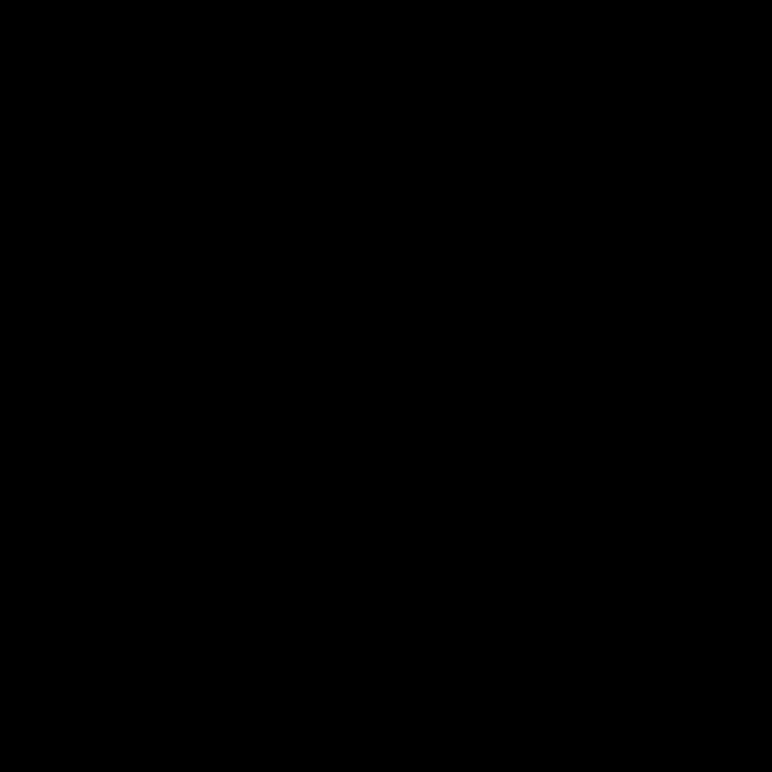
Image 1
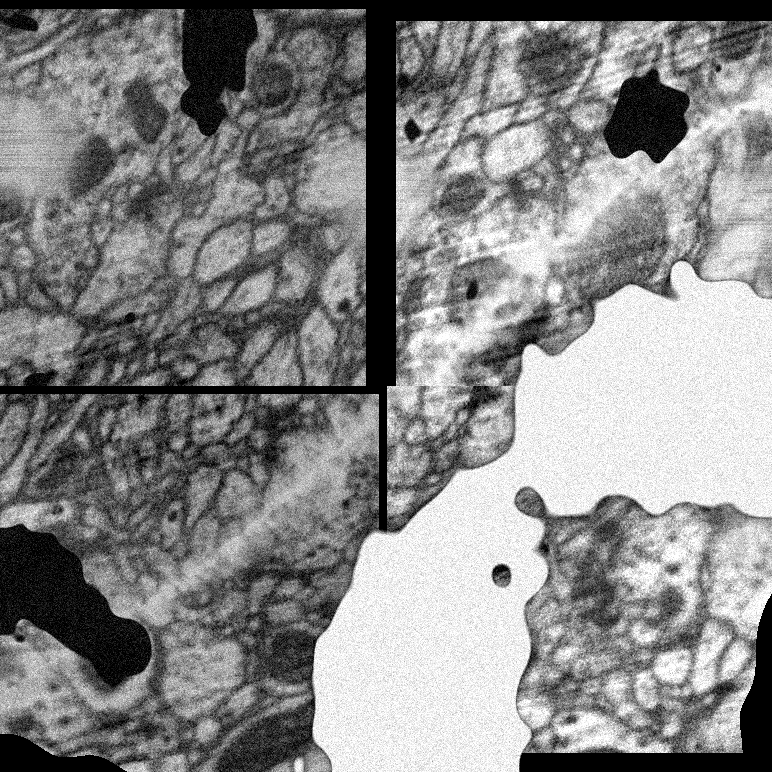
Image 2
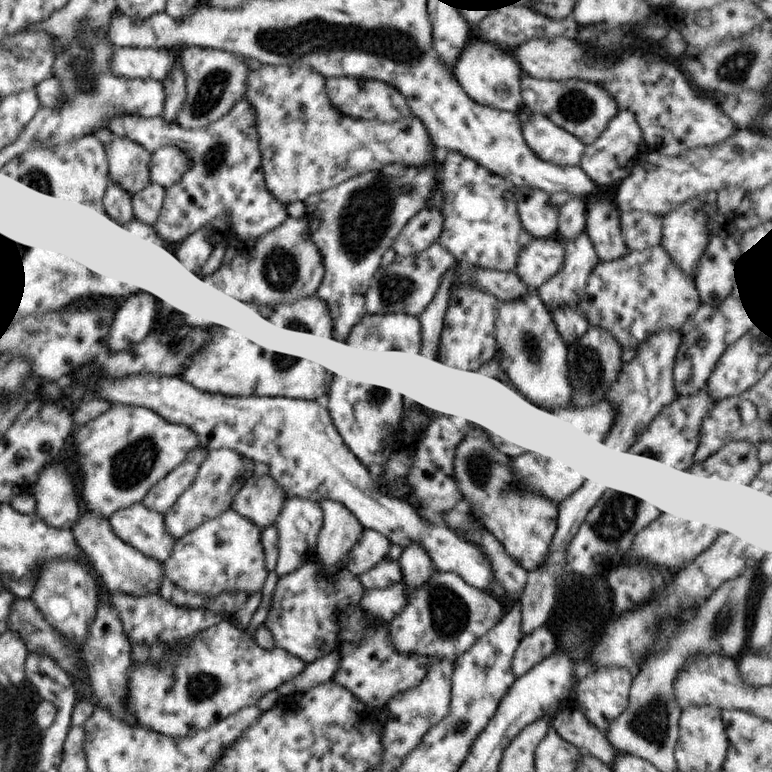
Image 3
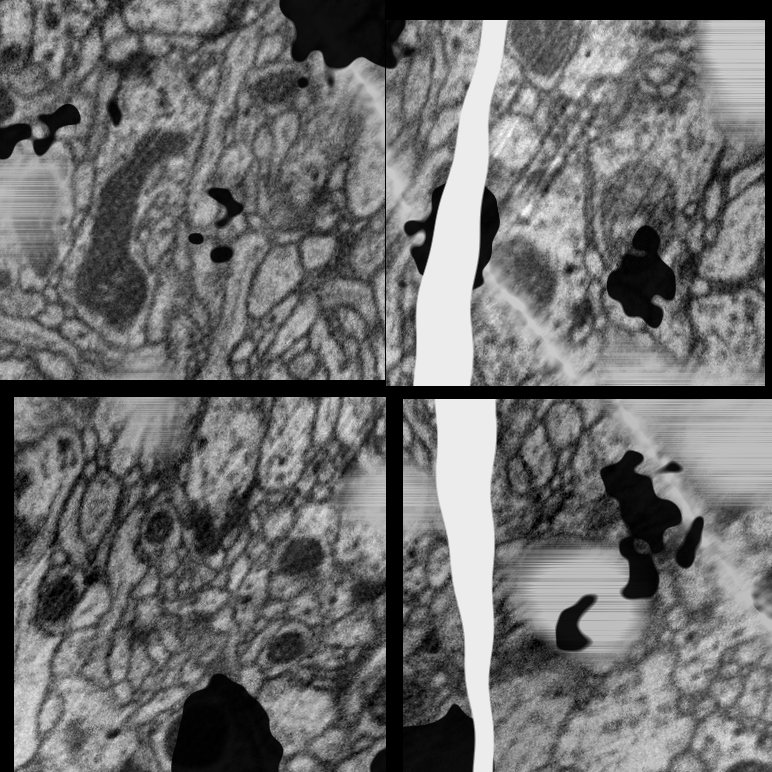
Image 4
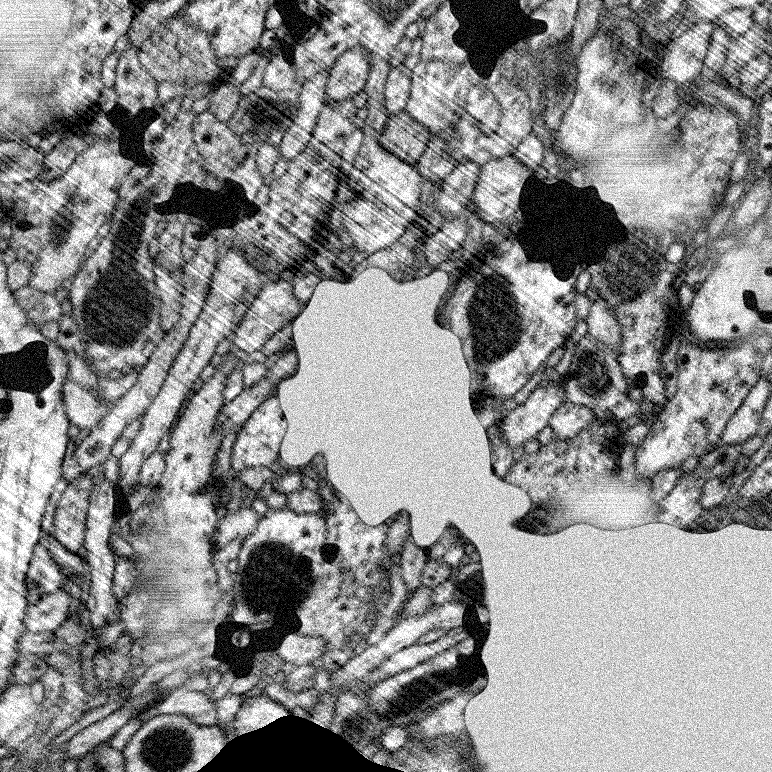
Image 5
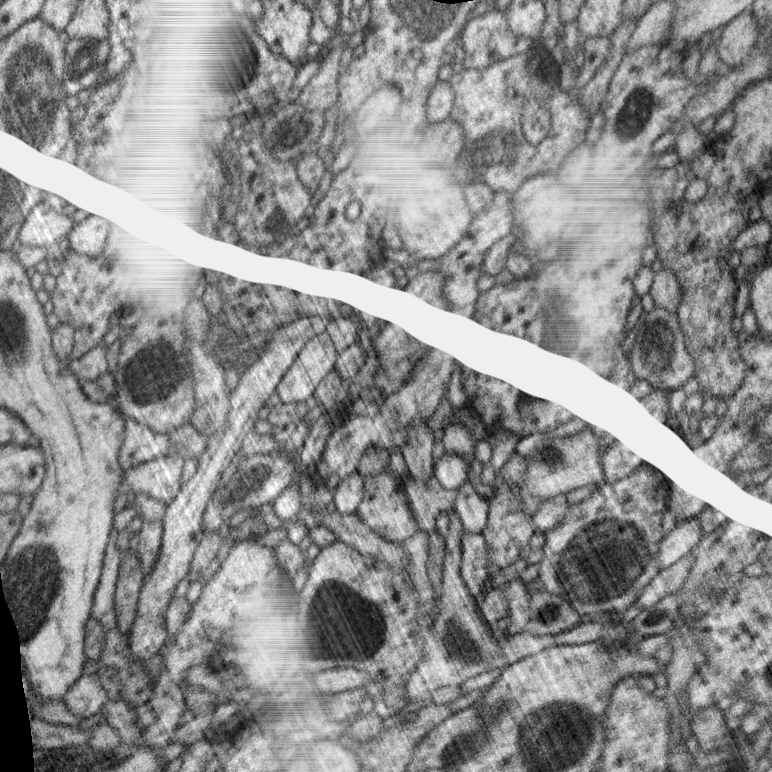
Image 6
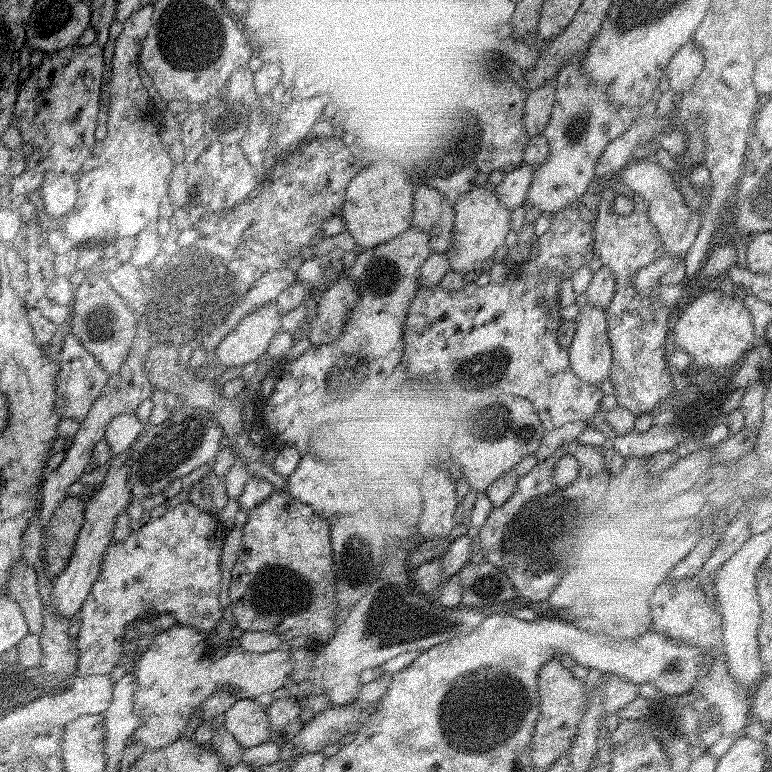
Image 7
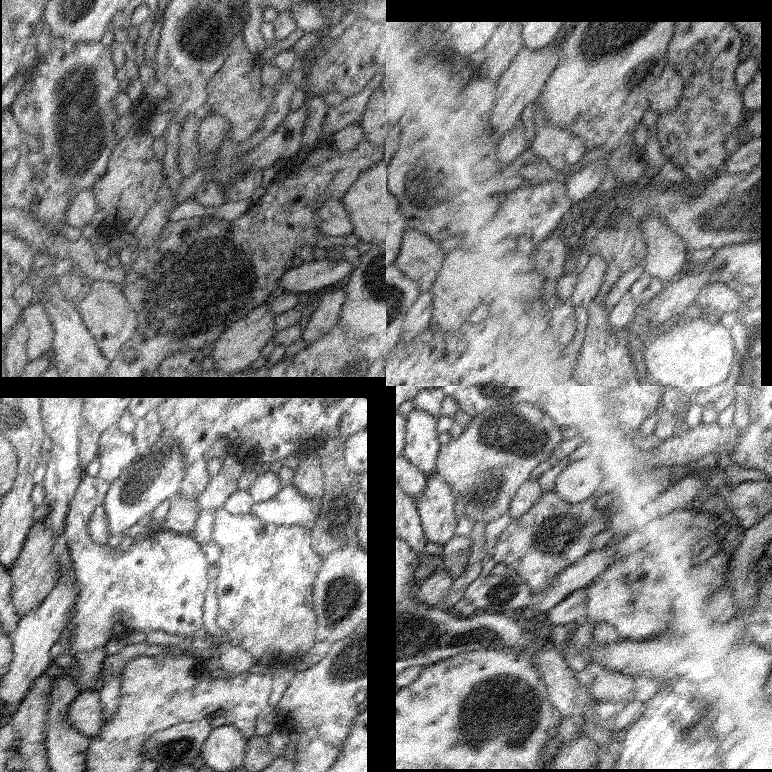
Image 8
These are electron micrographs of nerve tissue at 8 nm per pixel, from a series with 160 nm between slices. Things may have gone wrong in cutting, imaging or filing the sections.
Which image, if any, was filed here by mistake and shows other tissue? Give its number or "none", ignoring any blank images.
3

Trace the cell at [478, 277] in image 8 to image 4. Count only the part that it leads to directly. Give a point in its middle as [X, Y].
[514, 142]

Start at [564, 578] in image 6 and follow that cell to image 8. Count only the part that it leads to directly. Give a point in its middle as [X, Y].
[553, 534]

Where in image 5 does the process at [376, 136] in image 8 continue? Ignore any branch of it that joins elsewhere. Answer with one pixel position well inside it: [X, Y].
[402, 138]

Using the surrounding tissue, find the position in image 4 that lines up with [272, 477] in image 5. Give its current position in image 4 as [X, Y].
[294, 467]

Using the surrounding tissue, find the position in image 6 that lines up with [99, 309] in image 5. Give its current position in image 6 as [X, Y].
[145, 366]

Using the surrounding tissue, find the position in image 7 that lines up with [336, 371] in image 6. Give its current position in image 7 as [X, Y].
[287, 330]

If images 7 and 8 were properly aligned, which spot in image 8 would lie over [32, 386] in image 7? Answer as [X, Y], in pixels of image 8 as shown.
[17, 406]

